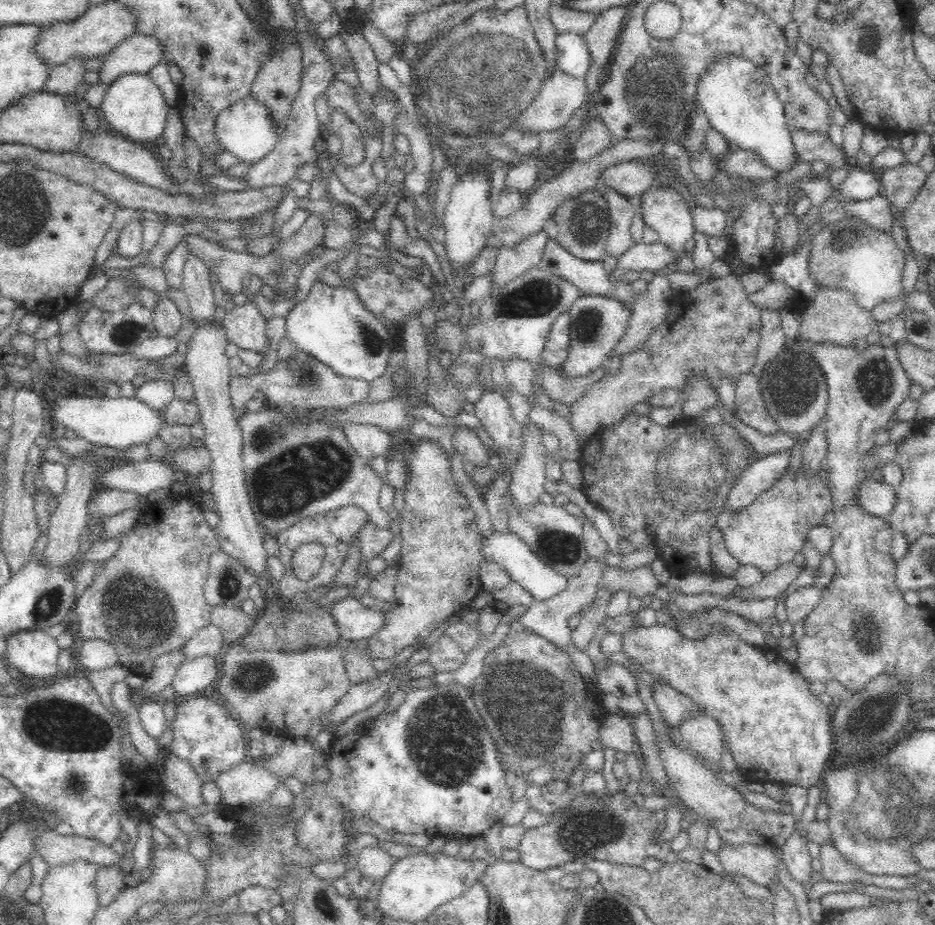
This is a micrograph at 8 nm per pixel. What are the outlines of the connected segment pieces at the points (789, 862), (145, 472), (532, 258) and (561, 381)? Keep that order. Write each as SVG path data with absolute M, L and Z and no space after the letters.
M796 826L792 836L788 838L787 844L782 848L784 866L792 880L804 887L812 880L812 859L807 847L806 837L801 835L800 829Z
M149 460L115 463L100 478L100 488L138 491L148 494L153 490L164 488L168 491L176 481L176 470L164 462Z
M539 230L514 246L502 246L496 255L494 266L494 287L501 287L524 272L536 268L542 258L542 252L549 240L547 232Z
M602 366L583 378L566 379L558 370L550 371L544 367L541 371L545 392L552 402L571 408L580 400L583 400L588 390L598 382L601 382L609 374L607 367Z

